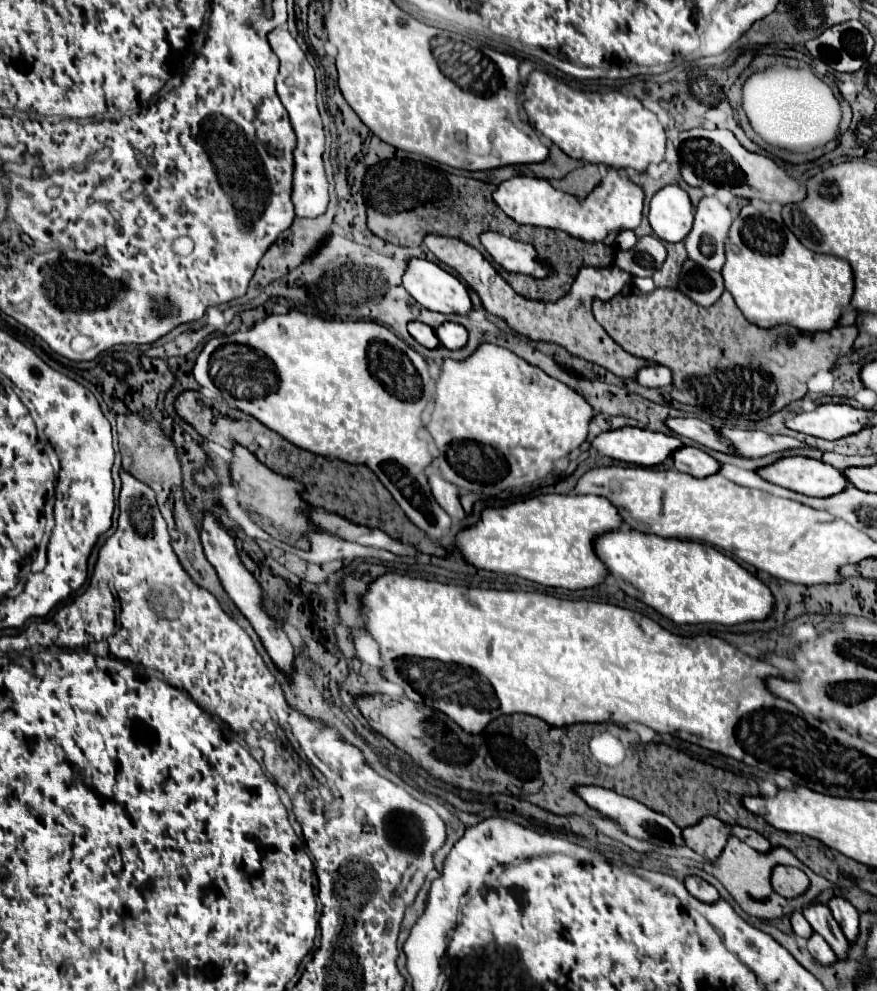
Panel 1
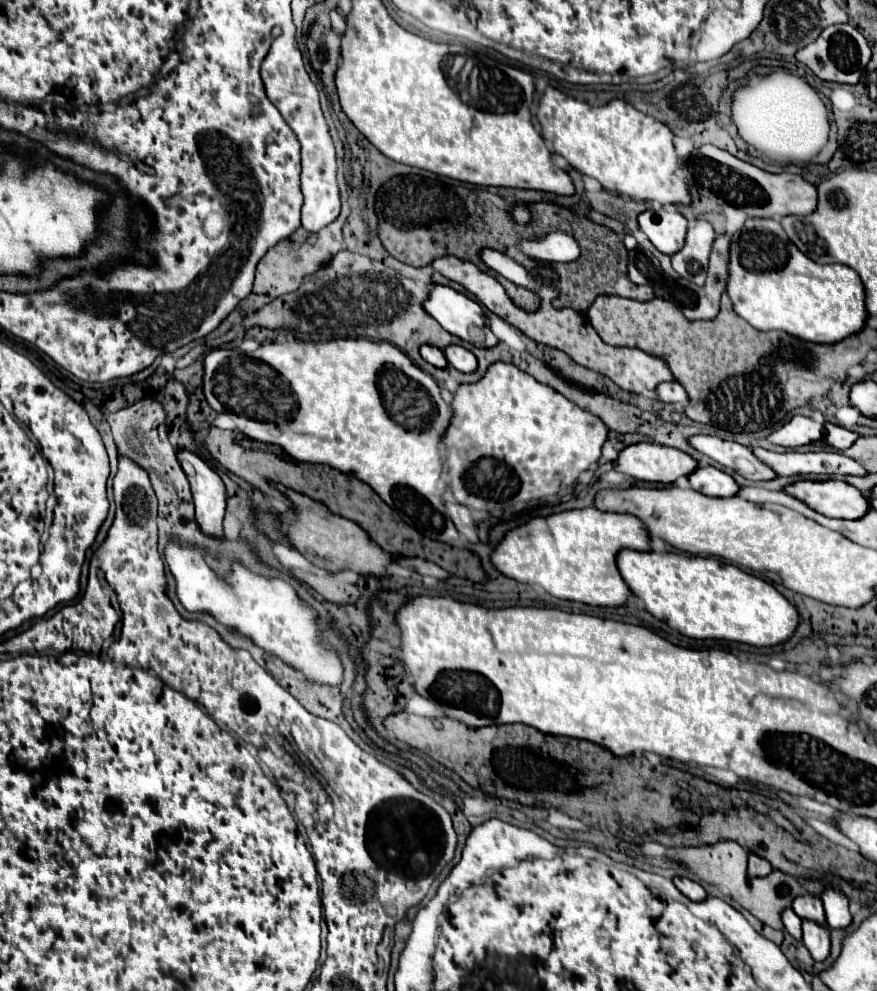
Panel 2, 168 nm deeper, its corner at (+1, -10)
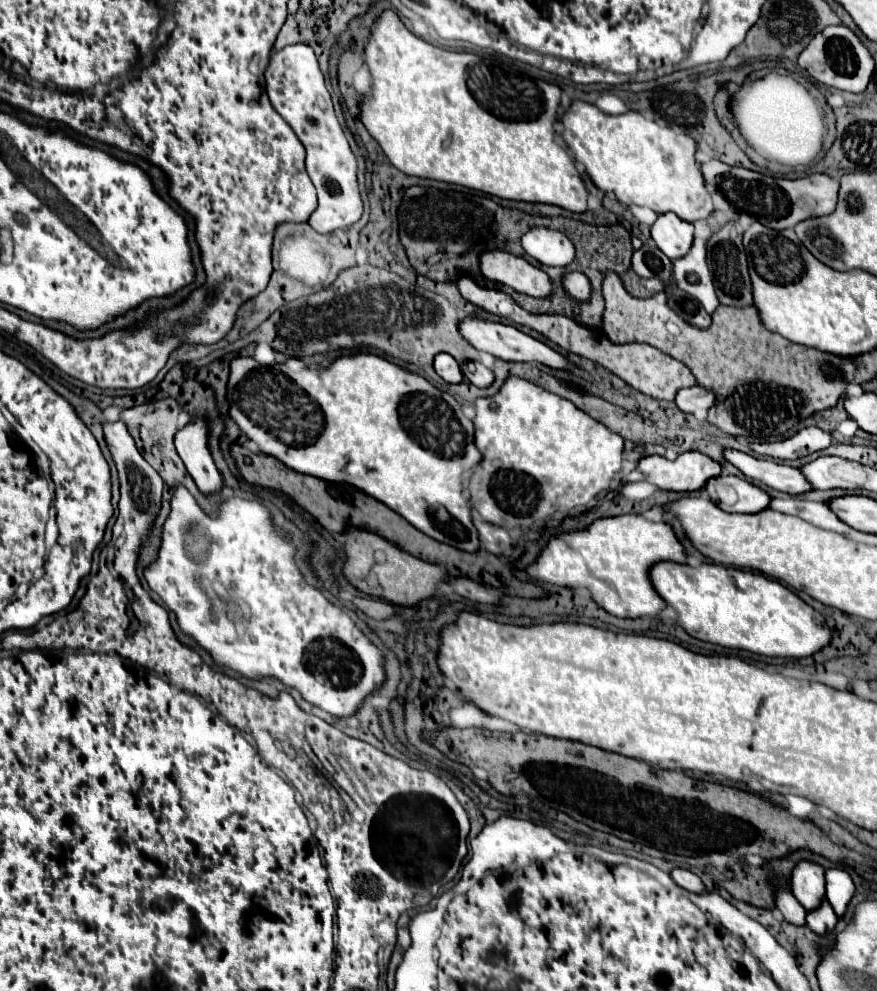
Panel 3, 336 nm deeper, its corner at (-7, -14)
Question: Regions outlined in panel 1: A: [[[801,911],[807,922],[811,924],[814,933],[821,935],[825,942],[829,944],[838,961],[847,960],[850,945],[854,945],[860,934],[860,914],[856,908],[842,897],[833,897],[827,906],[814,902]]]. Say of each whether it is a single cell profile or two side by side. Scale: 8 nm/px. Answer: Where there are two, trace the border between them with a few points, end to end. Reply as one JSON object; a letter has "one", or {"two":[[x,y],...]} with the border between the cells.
{"A":{"two":[[828,905],[832,917],[842,929],[842,933],[850,944]]}}

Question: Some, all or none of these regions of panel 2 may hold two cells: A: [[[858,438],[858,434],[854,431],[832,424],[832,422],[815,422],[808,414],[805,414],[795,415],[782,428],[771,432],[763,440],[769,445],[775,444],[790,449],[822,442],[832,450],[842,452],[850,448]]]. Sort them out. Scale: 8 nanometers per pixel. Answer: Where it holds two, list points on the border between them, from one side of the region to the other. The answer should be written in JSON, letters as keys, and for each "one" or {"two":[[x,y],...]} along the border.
{"A":"one"}

